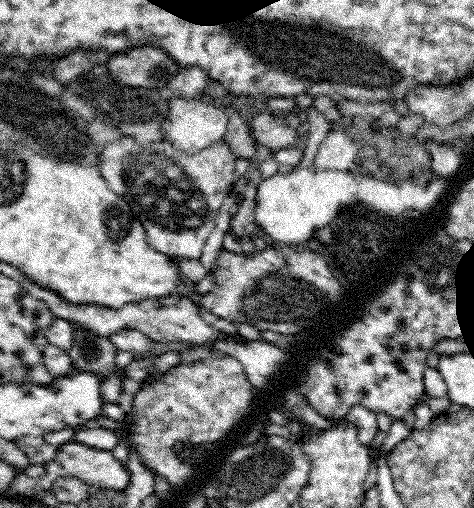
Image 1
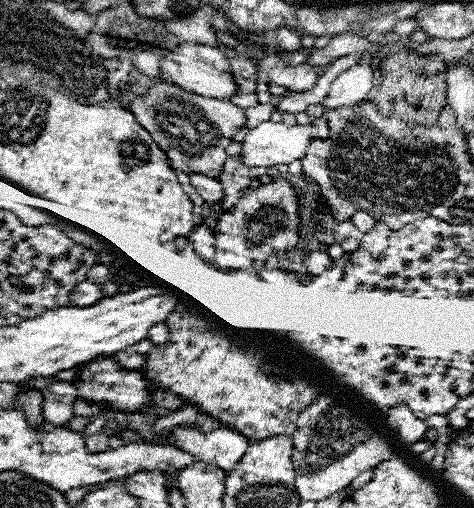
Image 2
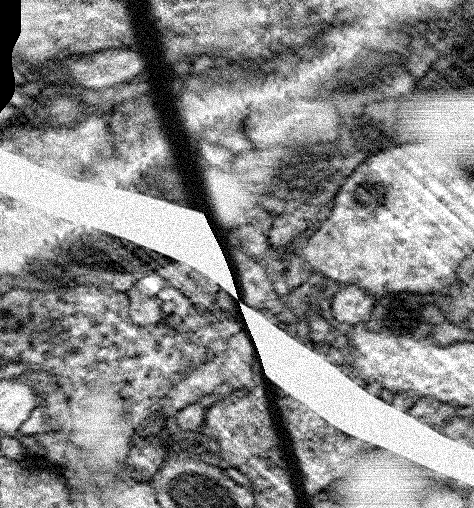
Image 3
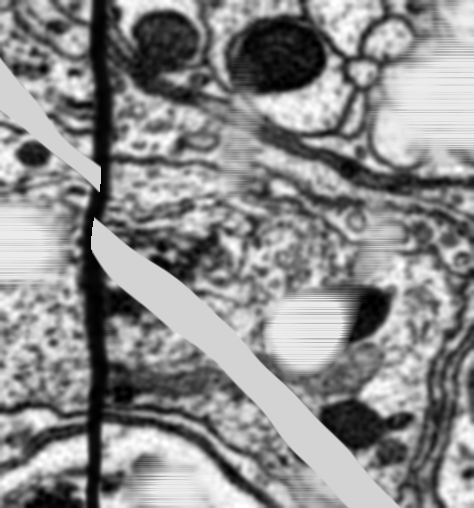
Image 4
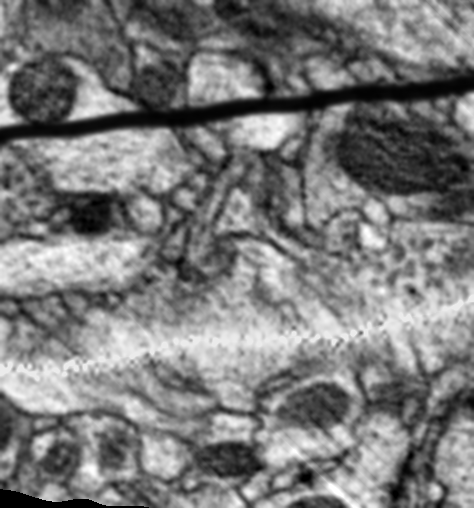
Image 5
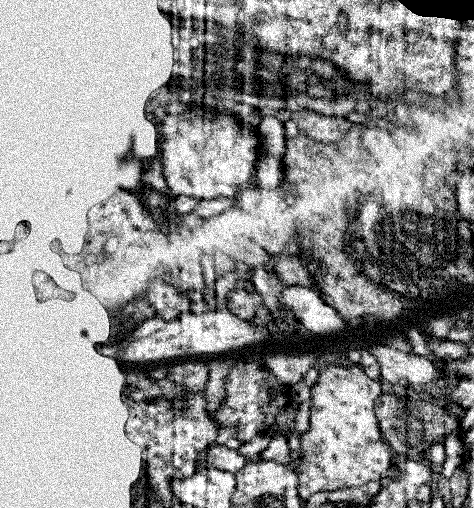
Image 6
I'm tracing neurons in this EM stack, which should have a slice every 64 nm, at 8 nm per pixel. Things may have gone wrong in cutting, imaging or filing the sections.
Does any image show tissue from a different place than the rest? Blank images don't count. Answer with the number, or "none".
4

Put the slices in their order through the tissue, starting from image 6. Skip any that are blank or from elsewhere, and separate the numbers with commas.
6, 5, 3, 2, 1

